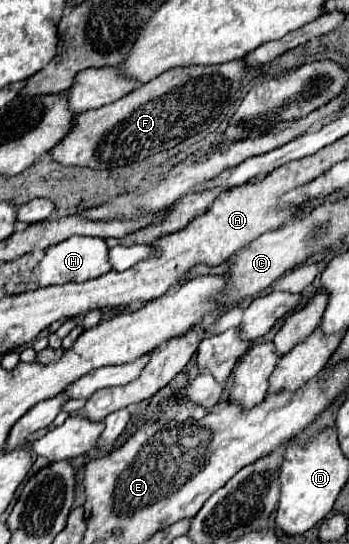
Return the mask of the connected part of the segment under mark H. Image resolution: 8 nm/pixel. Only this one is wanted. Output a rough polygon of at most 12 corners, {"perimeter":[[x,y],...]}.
{"perimeter":[[71,236],[45,252],[39,286],[111,270],[103,238]]}

